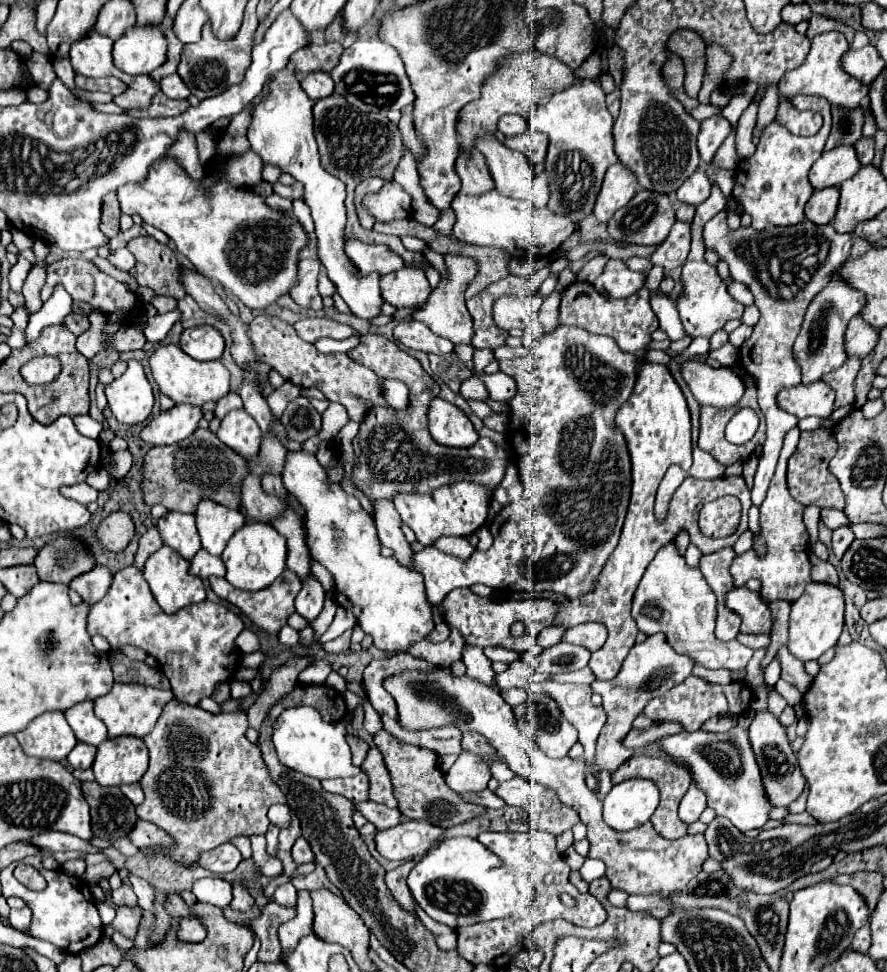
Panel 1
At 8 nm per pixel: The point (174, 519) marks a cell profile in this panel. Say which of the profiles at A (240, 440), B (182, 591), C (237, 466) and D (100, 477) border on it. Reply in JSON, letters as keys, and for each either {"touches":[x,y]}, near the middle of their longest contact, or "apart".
{"A":"apart","B":{"touches":[177,552]},"C":{"touches":[181,511]},"D":"apart"}

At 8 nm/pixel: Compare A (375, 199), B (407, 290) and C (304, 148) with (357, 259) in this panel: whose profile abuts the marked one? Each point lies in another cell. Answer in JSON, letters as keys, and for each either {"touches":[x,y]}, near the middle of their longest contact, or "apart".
{"A":"apart","B":{"touches":[393,271]},"C":{"touches":[354,266]}}

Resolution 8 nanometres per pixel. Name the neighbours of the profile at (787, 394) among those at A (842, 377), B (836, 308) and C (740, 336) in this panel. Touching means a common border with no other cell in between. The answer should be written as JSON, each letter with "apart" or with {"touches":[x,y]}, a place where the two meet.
{"A":{"touches":[832,391]},"B":{"touches":[811,383]},"C":"apart"}

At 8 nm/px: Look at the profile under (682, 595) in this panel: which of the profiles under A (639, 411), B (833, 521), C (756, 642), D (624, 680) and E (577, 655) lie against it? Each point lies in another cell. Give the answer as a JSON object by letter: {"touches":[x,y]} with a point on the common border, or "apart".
{"A":{"touches":[638,584]},"B":"apart","C":{"touches":[744,644]},"D":{"touches":[672,647]},"E":"apart"}

